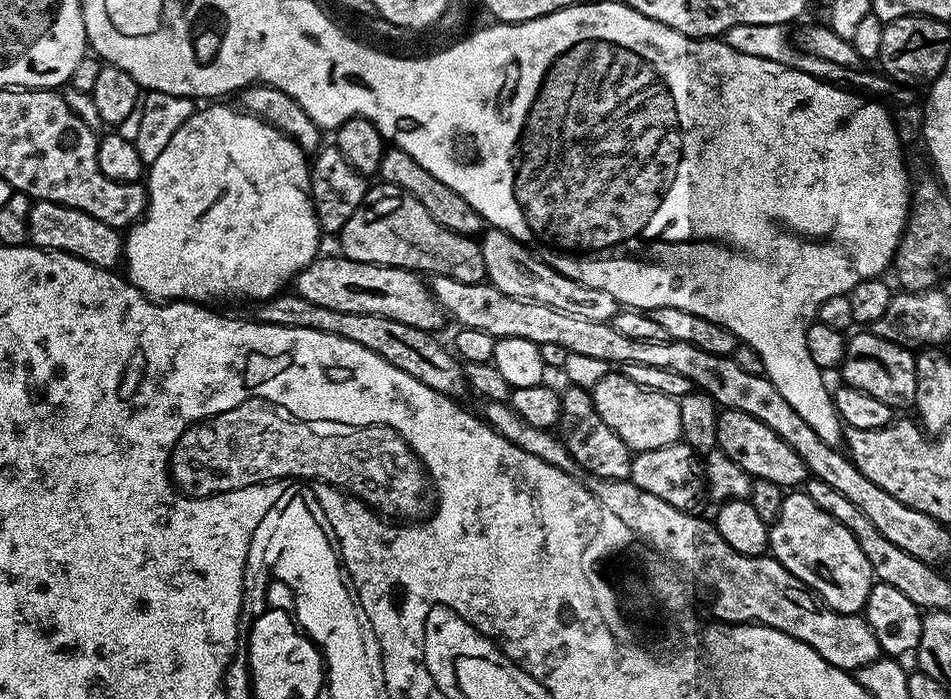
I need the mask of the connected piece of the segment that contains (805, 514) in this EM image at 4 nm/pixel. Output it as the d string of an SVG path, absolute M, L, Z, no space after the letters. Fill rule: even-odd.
M792 490L785 495L780 513L770 525L768 548L776 561L786 566L790 574L794 574L794 578L802 581L834 610L859 613L864 603L868 601L874 577L866 554L862 554L862 546L858 546L854 534L850 534L846 526L830 518L830 514L826 514L826 510L822 510L822 506L818 506L818 502L814 502L814 498L810 498L807 491Z

